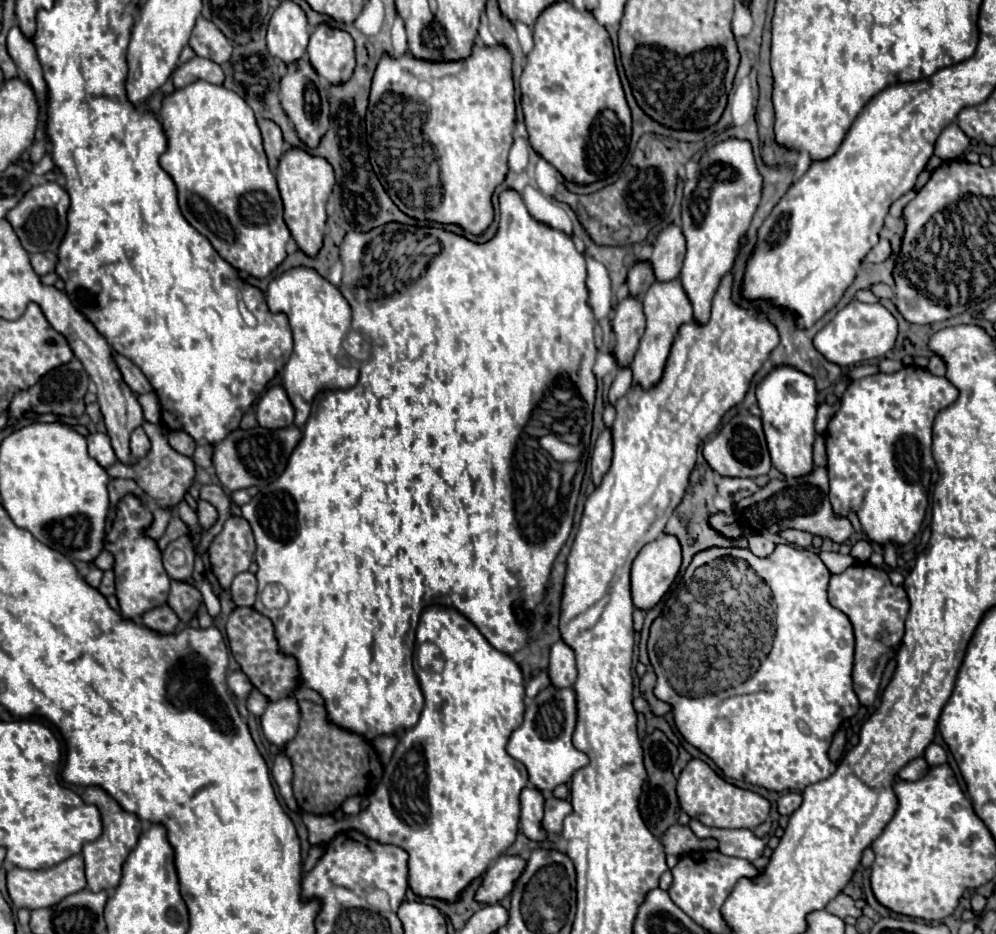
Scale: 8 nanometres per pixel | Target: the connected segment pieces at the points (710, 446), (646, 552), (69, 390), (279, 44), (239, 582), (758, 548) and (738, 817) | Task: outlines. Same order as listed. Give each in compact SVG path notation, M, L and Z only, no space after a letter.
M750 414L734 416L730 422L726 422L722 430L704 444L702 454L714 472L728 478L758 478L758 476L768 474L772 468L764 432L762 432L762 422L760 418L750 416Z
M662 534L658 540L646 544L632 564L632 602L634 606L640 610L654 608L662 600L662 596L668 592L668 588L672 586L680 570L680 562L682 562L682 552L674 536Z
M72 358L70 362L44 374L34 386L20 390L10 404L10 414L16 420L26 410L34 410L38 414L56 414L56 416L82 416L84 414L84 394L88 390L88 384L90 384L88 372L80 364L80 360Z
M282 2L268 24L268 52L284 64L298 62L308 48L310 32L304 10L294 2Z
M248 570L240 572L231 584L230 592L232 602L237 607L253 607L256 600L256 576Z
M748 536L748 544L750 544L750 552L756 554L758 558L768 558L776 548L776 542L768 540L766 536Z
M690 760L686 764L686 768L682 770L680 778L678 778L678 800L680 800L680 808L692 818L702 822L704 826L714 826L714 828L748 828L754 830L756 826L760 826L770 812L770 802L762 796L758 796L756 792L750 790L742 790L736 788L728 782L724 782L706 762L702 760Z

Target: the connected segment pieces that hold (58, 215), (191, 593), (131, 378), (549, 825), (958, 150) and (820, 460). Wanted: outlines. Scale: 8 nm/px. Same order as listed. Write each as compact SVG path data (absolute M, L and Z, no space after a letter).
M44 182L34 188L30 188L20 204L8 212L8 220L18 234L22 246L26 252L36 254L36 252L56 252L64 234L66 234L66 212L70 206L68 192L56 184L56 182Z
M172 582L168 606L176 612L180 620L194 618L198 612L198 588L186 582Z
M114 352L114 362L116 362L116 366L118 366L118 370L120 370L122 378L124 378L124 382L130 386L130 390L134 394L144 394L144 392L152 390L152 386L148 384L146 376L128 358L124 358L124 356L120 356L120 354Z
M548 794L544 798L546 798L546 804L544 804L542 826L546 828L548 834L560 834L562 832L562 820L564 820L564 816L568 816L572 812L572 804L570 804L570 800L560 800L552 794Z
M952 122L948 128L944 128L940 138L936 140L934 154L940 156L942 160L956 160L960 154L964 154L968 144L970 144L968 136L960 130L956 122Z
M819 435L814 443L814 465L825 467L827 464L827 456L825 449L825 438Z

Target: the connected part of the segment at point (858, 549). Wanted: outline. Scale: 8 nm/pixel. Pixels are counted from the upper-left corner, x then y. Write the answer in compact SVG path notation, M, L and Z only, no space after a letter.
M858 540L858 542L852 546L850 554L852 554L852 558L856 558L856 560L862 562L862 564L868 562L868 558L870 558L870 554L872 554L870 542L866 542L866 540Z

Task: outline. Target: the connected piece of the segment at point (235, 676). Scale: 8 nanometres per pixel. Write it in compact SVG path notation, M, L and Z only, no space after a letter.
M236 670L232 674L228 674L228 686L232 690L232 694L238 698L238 700L246 700L250 690L252 690L252 684L248 680L248 676L242 672L242 670Z

